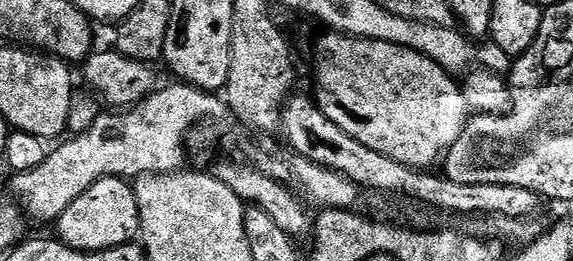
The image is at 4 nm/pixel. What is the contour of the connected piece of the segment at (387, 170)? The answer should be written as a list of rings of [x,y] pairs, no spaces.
[[[300,92],[293,93],[284,103],[282,132],[288,136],[288,142],[295,153],[319,166],[330,168],[346,176],[355,186],[372,190],[381,190],[384,194],[405,194],[408,198],[417,198],[440,210],[450,210],[454,214],[484,214],[501,218],[532,218],[535,210],[542,205],[540,195],[517,186],[499,186],[498,184],[454,184],[446,176],[429,172],[424,168],[398,164],[366,144],[358,144],[354,136],[346,136],[334,120],[327,118],[316,104],[315,97],[308,98]]]

